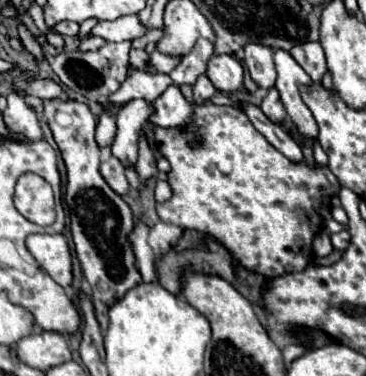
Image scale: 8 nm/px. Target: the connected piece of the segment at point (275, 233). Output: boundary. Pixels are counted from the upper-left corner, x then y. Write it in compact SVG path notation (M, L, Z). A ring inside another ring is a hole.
M215 103L195 105L193 119L187 127L155 127L153 133L157 149L171 163L169 185L173 189L173 195L169 201L157 203L157 215L163 223L213 235L233 253L233 257L245 269L267 277L279 277L283 273L293 273L307 267L307 257L311 255L311 239L321 229L321 217L317 209L329 205L331 193L339 191L339 181L327 167L309 167L307 161L291 163L283 153L267 143L267 139L251 125L241 109Z

